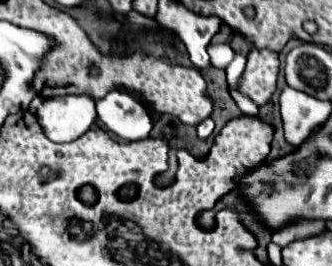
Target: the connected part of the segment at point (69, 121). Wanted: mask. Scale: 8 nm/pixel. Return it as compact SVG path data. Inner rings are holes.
M36 96L28 110L36 116L44 134L58 144L80 138L96 120L96 106L88 96Z

